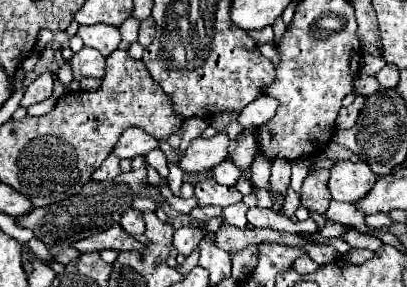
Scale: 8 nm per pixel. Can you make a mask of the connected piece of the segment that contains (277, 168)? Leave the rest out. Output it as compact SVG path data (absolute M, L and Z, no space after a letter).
M275 159L275 165L271 169L271 187L275 191L285 193L289 187L289 179L291 179L291 163L285 159Z

